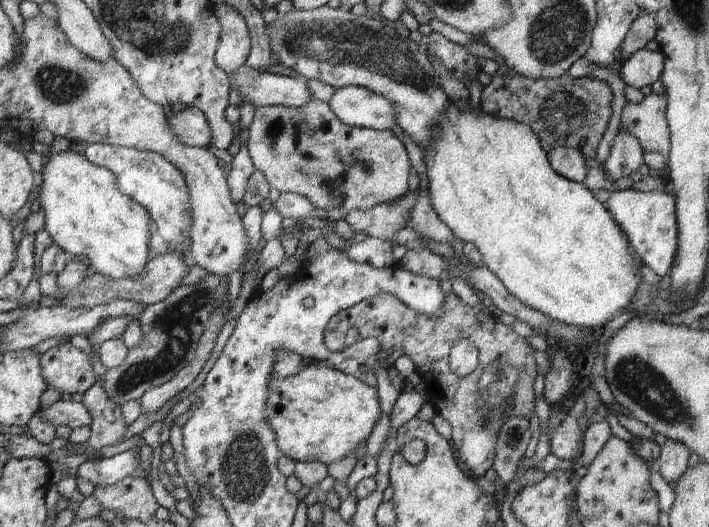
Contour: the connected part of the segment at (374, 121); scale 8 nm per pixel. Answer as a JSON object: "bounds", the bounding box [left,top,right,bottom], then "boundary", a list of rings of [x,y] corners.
{"bounds":[328,86,397,131],"boundary":[[[361,86],[336,89],[328,104],[347,125],[390,131],[393,124],[397,124],[393,105],[378,93]]]}

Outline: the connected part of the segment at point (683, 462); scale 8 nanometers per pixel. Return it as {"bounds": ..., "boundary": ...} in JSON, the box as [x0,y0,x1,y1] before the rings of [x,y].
{"bounds":[658,439,691,485],"boundary":[[[668,439],[661,448],[658,469],[668,484],[673,485],[685,473],[691,452],[681,442]]]}

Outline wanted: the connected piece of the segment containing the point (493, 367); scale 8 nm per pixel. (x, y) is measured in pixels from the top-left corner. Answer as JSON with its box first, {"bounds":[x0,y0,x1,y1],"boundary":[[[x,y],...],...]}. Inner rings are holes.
{"bounds":[323,291,536,480],"boundary":[[[454,291],[445,294],[444,306],[431,315],[411,309],[394,294],[377,294],[330,318],[323,339],[331,351],[370,339],[379,340],[380,351],[403,350],[420,371],[435,412],[450,422],[450,441],[456,456],[475,480],[493,468],[498,433],[504,422],[517,416],[529,420],[535,410],[536,350],[511,326],[480,307],[464,304]],[[462,338],[470,339],[479,350],[477,369],[465,377],[451,371],[447,362],[448,350]]]}

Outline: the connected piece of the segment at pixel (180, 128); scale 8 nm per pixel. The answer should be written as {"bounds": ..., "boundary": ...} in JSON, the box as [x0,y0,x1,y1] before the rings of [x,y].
{"bounds":[165,106,211,148],"boundary":[[[188,106],[165,117],[178,142],[189,147],[208,148],[211,145],[211,128],[199,108]]]}

